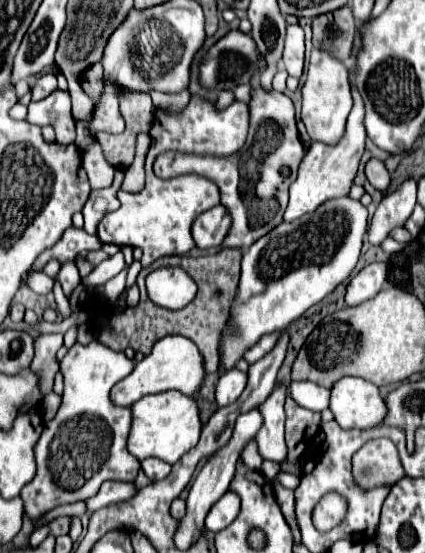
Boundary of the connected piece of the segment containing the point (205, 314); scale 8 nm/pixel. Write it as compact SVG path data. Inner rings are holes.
M223 248L219 254L213 254L213 256L201 256L201 258L191 258L191 256L169 256L169 258L159 258L155 260L151 266L143 268L137 276L137 284L141 288L141 302L135 306L135 308L125 308L123 312L115 312L115 308L107 308L105 310L105 326L101 330L99 326L99 320L101 320L101 310L97 310L97 304L95 300L87 304L87 314L89 314L89 320L91 324L95 326L97 330L97 338L101 344L109 346L111 350L125 350L127 346L131 346L133 350L141 352L141 354L149 354L153 344L163 338L163 336L169 336L169 334L181 334L181 336L187 336L191 338L199 350L203 352L205 360L207 360L207 374L205 374L205 388L201 390L203 396L207 396L209 400L213 398L215 394L215 386L217 386L217 368L219 368L219 340L221 340L221 330L225 330L225 322L229 318L229 310L231 310L231 304L233 304L233 298L237 294L237 278L241 274L241 250L239 248ZM173 262L175 266L181 266L185 268L197 282L199 286L199 292L195 296L195 300L185 306L183 310L167 310L167 308L161 308L157 304L153 304L145 292L145 276L149 272L153 272L155 268L159 266L165 266Z

